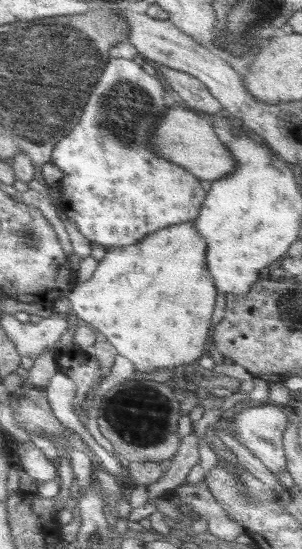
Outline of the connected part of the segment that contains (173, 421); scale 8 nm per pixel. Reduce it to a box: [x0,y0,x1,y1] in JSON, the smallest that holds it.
[97,379,191,464]

